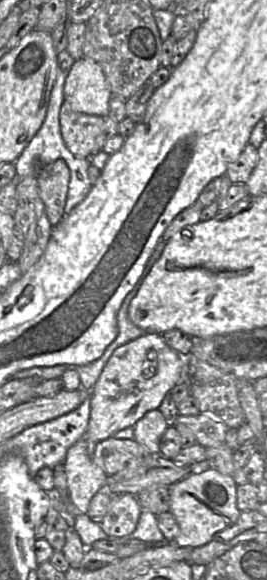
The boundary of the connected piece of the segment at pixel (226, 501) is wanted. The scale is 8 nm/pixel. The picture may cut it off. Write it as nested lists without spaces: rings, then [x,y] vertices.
[[[209,468],[199,474],[189,474],[188,476],[186,476],[184,479],[176,482],[175,484],[173,484],[172,486],[170,486],[169,489],[169,494],[170,494],[170,512],[174,515],[179,528],[180,528],[180,533],[177,536],[177,538],[174,540],[174,542],[169,543],[169,544],[175,544],[178,545],[179,547],[185,547],[185,548],[197,548],[197,547],[202,547],[207,545],[208,543],[210,543],[212,541],[212,539],[221,531],[225,530],[226,528],[229,528],[233,525],[236,524],[236,522],[238,521],[241,511],[239,510],[238,506],[237,506],[237,484],[236,482],[233,480],[233,478],[231,478],[230,476],[226,476],[223,475],[221,473],[219,473],[217,470],[215,470],[214,468]]]

